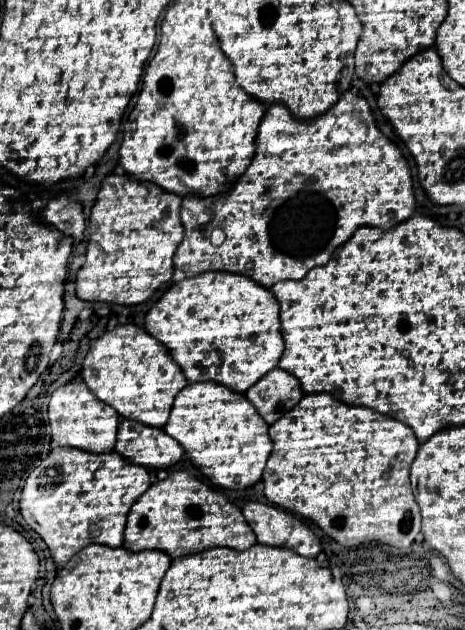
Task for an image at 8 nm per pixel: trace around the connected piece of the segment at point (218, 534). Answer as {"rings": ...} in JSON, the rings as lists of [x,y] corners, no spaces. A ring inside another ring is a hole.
{"rings":[[[174,470],[166,480],[152,484],[134,502],[128,512],[124,532],[124,546],[128,550],[138,552],[144,548],[154,548],[170,554],[172,558],[196,554],[214,546],[246,550],[254,542],[254,532],[244,520],[242,510],[234,506],[220,490],[210,488],[184,470]]]}

